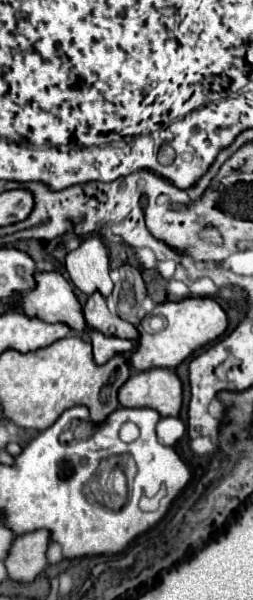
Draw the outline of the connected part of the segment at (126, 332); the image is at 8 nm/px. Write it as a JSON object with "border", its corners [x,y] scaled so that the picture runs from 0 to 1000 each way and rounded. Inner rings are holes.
{"border":[[[403,488],[356,492],[356,498],[332,508],[332,528],[356,545],[387,548],[411,558],[451,558],[451,562],[482,562],[482,565],[514,565],[514,568],[553,562],[545,548],[522,538],[506,538],[482,528],[458,528],[451,522],[427,518],[427,508],[419,508],[419,498],[403,495]]]}

